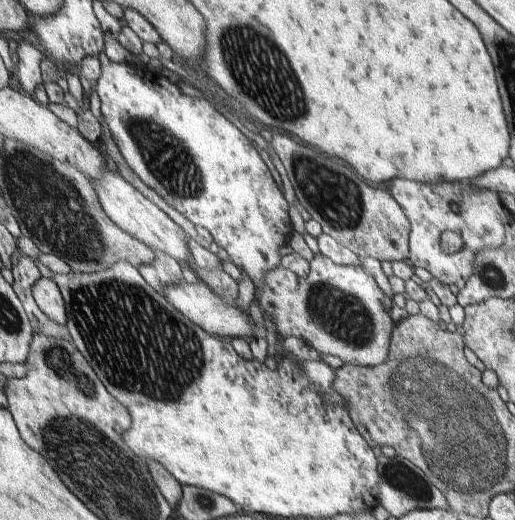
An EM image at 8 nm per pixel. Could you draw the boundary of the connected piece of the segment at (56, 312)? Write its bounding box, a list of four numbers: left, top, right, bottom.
[33,273,68,325]

